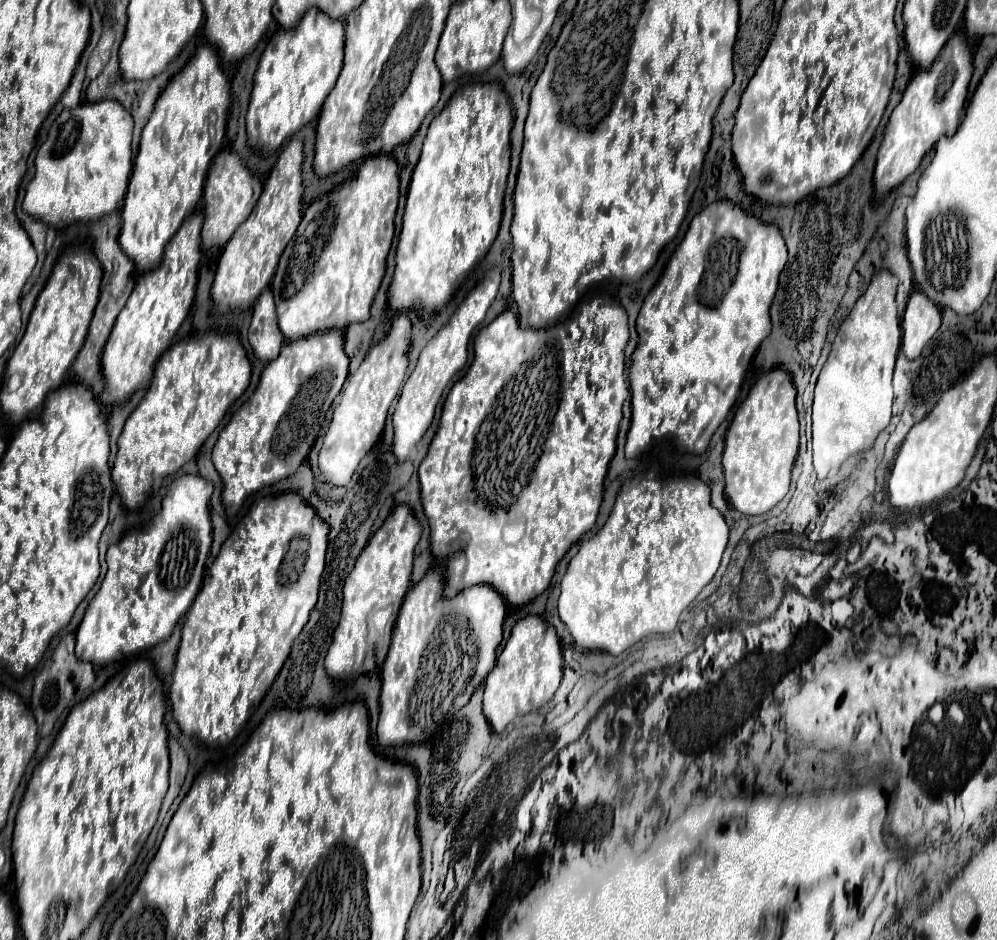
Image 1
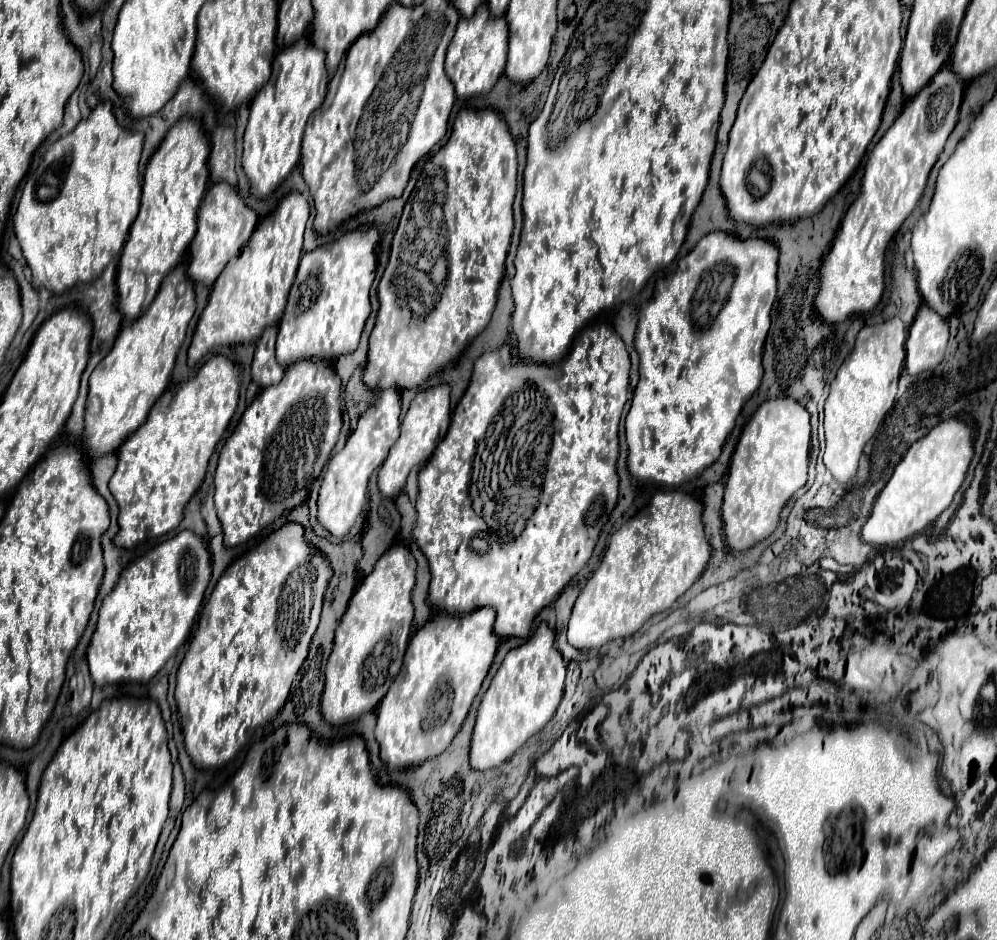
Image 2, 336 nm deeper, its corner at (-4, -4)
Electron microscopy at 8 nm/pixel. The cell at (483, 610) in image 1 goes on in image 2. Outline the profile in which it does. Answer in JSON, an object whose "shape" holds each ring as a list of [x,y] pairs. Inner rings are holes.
{"shape":[[[488,606],[464,616],[436,614],[410,638],[402,672],[396,676],[396,680],[392,682],[390,690],[378,706],[376,740],[380,744],[380,758],[388,764],[390,770],[418,766],[442,754],[450,746],[494,660],[494,652],[500,642],[500,638],[494,634],[494,618],[496,612]]]}

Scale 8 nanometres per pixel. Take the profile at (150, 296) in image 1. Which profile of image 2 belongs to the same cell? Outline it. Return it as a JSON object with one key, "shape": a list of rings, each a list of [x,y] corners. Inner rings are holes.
{"shape":[[[180,262],[176,270],[162,280],[154,302],[140,314],[140,318],[122,326],[114,348],[92,372],[84,416],[84,442],[90,452],[102,456],[120,448],[120,444],[146,420],[152,404],[168,388],[176,354],[196,308],[194,286],[188,280],[186,270],[188,264]],[[180,280],[186,282],[186,292],[182,298],[176,298],[176,284]]]}

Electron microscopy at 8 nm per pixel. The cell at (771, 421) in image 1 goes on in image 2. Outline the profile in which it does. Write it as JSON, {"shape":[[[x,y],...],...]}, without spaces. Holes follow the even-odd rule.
{"shape":[[[786,396],[786,398],[772,398],[766,400],[750,418],[750,422],[744,426],[742,436],[736,444],[736,450],[730,460],[728,480],[726,480],[726,492],[724,492],[724,508],[722,508],[722,520],[724,520],[724,536],[734,552],[748,550],[756,542],[770,536],[778,524],[780,510],[788,502],[788,498],[798,492],[806,484],[808,474],[808,456],[810,456],[810,414],[806,408]]]}

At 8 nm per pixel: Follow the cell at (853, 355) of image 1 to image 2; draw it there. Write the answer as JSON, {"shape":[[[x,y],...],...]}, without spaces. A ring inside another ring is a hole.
{"shape":[[[896,316],[882,324],[862,328],[856,336],[852,354],[842,362],[830,384],[830,394],[824,404],[824,464],[840,484],[854,478],[866,442],[876,434],[894,404],[896,384],[904,366],[906,336],[908,330]]]}

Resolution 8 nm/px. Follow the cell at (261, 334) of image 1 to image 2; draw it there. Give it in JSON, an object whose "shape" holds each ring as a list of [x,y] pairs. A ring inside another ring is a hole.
{"shape":[[[268,326],[256,344],[256,354],[252,362],[252,378],[262,388],[278,384],[284,376],[284,368],[276,362],[276,356],[274,356],[276,334],[278,334],[278,328]]]}

